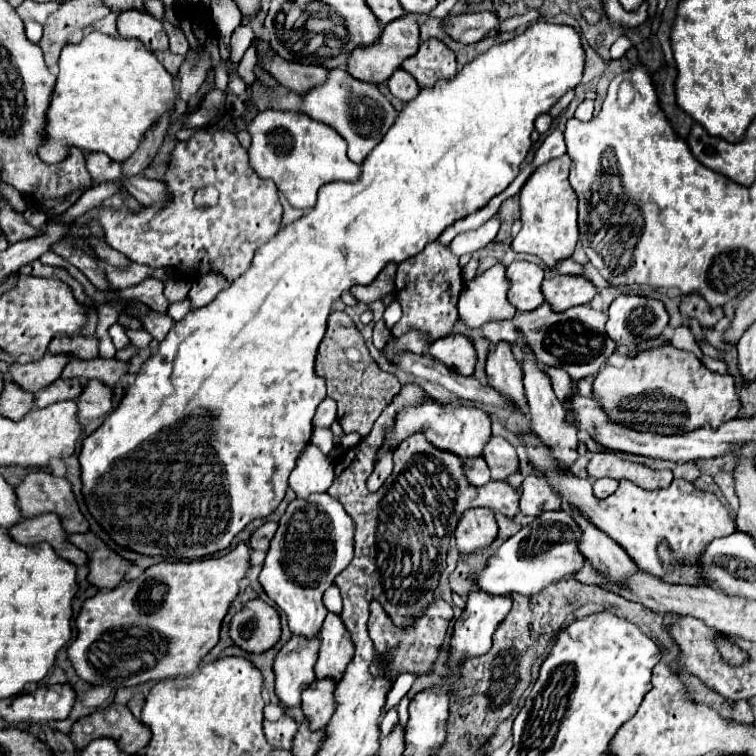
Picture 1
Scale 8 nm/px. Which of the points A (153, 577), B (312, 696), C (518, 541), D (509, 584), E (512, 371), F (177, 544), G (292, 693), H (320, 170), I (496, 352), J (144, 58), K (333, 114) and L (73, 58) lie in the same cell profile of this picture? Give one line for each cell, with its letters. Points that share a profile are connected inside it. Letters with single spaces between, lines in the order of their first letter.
A
B
C D
E I
F
G
H
J L
K

